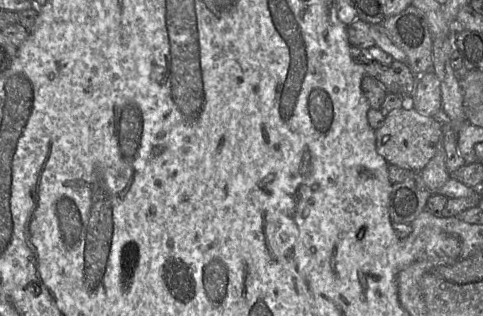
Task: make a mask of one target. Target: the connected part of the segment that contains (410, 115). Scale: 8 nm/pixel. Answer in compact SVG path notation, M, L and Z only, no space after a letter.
M409 104L386 116L383 125L375 130L376 151L389 165L405 167L411 172L421 172L433 158L439 141L442 141L444 119L424 116Z

